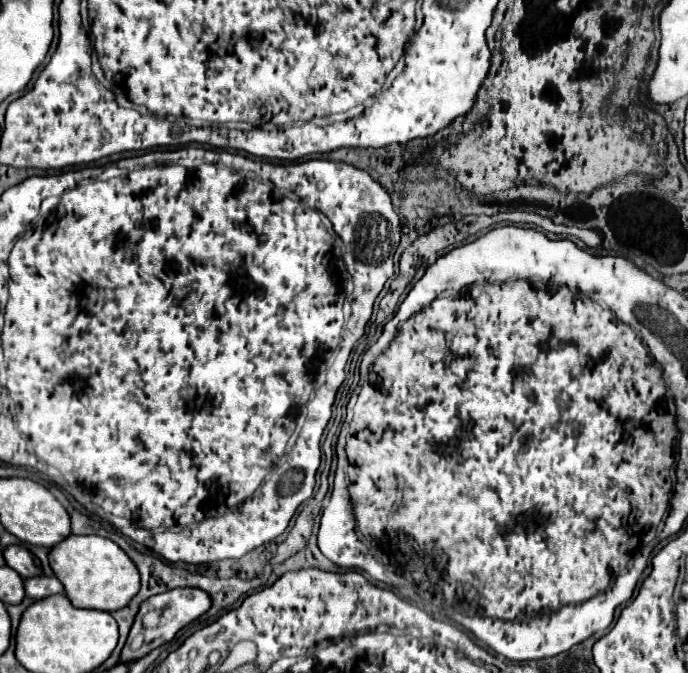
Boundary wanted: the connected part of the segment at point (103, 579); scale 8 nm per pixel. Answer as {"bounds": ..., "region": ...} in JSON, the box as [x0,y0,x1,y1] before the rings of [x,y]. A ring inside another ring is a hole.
{"bounds":[48,535,140,609],"region":[[[68,535],[50,549],[48,561],[54,575],[64,585],[66,597],[80,609],[122,609],[140,589],[136,565],[114,541],[100,535]]]}

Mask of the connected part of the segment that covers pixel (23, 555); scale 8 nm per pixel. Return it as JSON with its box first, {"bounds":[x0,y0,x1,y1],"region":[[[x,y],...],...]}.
{"bounds":[4,545,40,579],"region":[[[10,545],[4,549],[4,561],[8,567],[12,567],[22,579],[26,577],[36,577],[40,575],[40,567],[34,561],[32,553],[24,545]]]}

